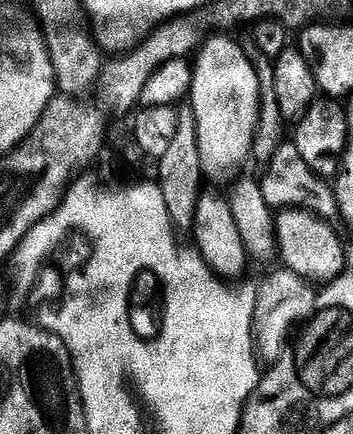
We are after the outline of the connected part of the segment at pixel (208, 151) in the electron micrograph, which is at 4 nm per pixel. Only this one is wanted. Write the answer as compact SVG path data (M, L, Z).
M211 37L202 44L193 60L194 80L188 96L189 110L194 116L194 124L198 130L198 148L203 172L210 175L226 175L234 171L250 155L250 150L256 147L256 132L258 130L258 79L254 71L251 56L242 52L238 43L233 43L230 37Z

